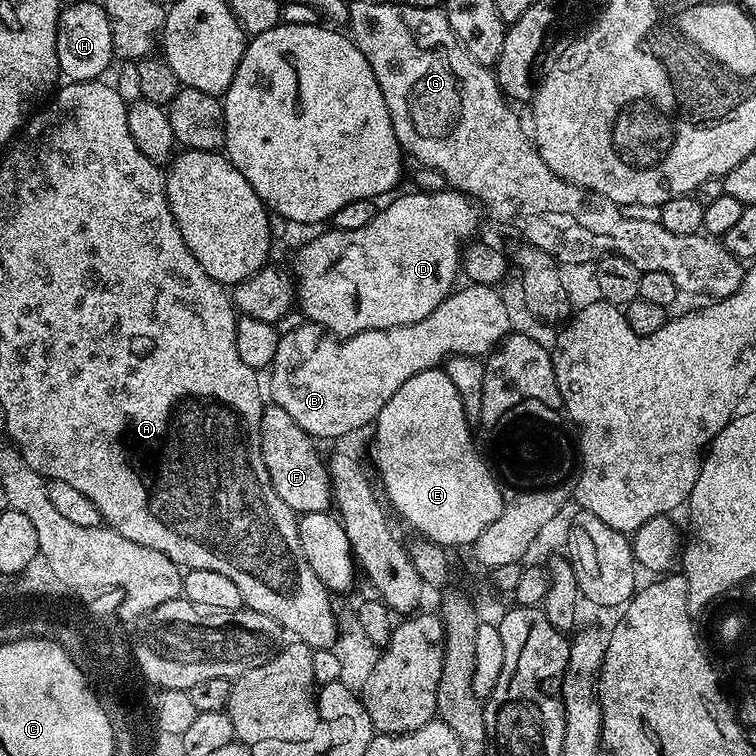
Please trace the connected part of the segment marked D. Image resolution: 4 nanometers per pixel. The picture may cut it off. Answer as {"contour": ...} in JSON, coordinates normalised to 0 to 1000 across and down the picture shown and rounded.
{"contour":[[[602,251],[586,253],[540,254],[525,265],[515,263],[515,270],[509,275],[507,271],[497,287],[475,304],[439,302],[405,319],[393,331],[385,354],[396,411],[411,427],[422,429],[446,447],[479,438],[534,433],[563,421],[604,380],[603,364],[607,366],[611,360],[611,329],[628,313],[624,311],[638,287],[624,261]]]}

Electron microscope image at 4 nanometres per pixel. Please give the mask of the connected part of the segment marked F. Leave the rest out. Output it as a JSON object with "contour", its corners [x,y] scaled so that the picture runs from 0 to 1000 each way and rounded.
{"contour":[[[356,533],[344,560],[344,594],[347,611],[352,611],[352,627],[368,652],[368,659],[393,680],[403,677],[431,677],[439,667],[439,639],[430,604],[418,594],[419,583],[407,577],[377,542]]]}

